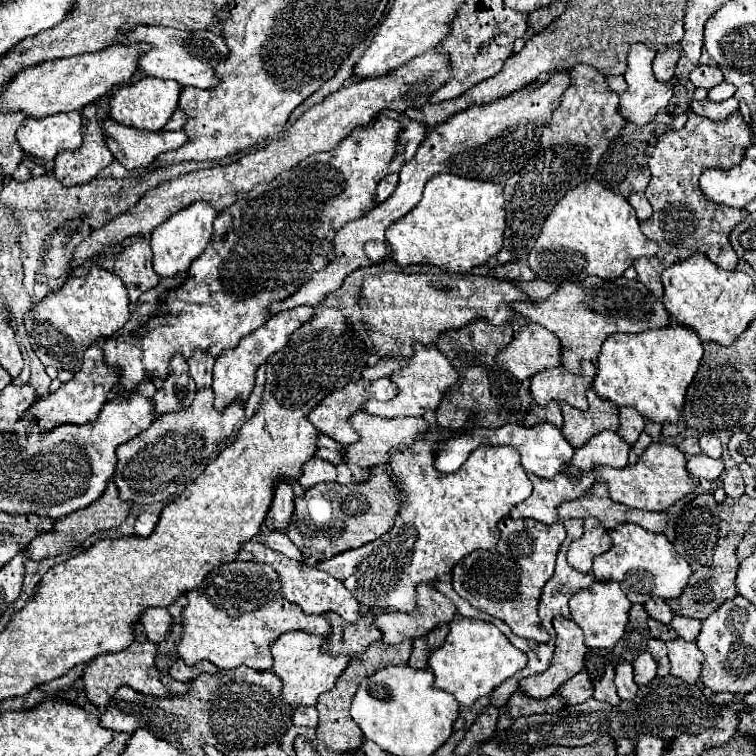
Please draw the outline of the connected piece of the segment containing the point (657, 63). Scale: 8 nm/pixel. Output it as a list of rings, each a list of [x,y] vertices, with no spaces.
[[[669,47],[665,53],[659,53],[653,61],[653,71],[655,71],[655,77],[659,81],[671,81],[673,73],[675,73],[675,65],[679,61],[679,49],[677,47]]]

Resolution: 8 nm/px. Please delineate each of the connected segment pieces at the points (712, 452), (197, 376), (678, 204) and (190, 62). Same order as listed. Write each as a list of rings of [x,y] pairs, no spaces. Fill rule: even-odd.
[[[703,435],[703,437],[699,437],[699,447],[701,447],[701,451],[703,451],[703,455],[707,455],[707,457],[721,457],[721,453],[723,453],[723,449],[721,449],[721,441],[717,439],[717,437],[713,437],[713,435]]]
[[[197,351],[197,355],[193,355],[193,359],[189,361],[189,373],[199,389],[211,387],[213,363],[215,363],[215,359],[211,355],[201,355],[201,351]]]
[[[687,111],[687,115],[687,125],[679,131],[667,131],[659,139],[649,159],[651,183],[645,191],[645,197],[653,207],[653,219],[649,219],[649,223],[641,223],[641,231],[651,241],[655,241],[661,251],[657,257],[637,259],[633,267],[637,269],[637,279],[657,297],[663,297],[661,273],[667,267],[685,261],[693,253],[703,253],[709,261],[727,271],[737,267],[737,255],[729,245],[729,233],[739,221],[743,221],[745,211],[737,211],[733,207],[713,207],[713,203],[705,203],[705,199],[701,199],[697,179],[709,167],[729,169],[733,163],[741,163],[745,147],[751,145],[751,129],[745,125],[741,113],[731,115],[721,123],[705,119],[693,111]]]
[[[139,27],[137,31],[133,31],[133,35],[129,35],[129,41],[125,41],[125,45],[133,41],[145,41],[153,45],[153,49],[145,53],[143,59],[139,59],[139,73],[159,79],[175,79],[183,87],[187,85],[201,89],[217,87],[219,79],[215,77],[215,67],[229,57],[227,43],[213,31],[187,33],[173,31],[171,27]]]

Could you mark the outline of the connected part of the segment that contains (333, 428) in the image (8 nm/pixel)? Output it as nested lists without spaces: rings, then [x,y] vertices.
[[[361,379],[361,383],[349,383],[347,387],[337,389],[333,395],[327,395],[325,401],[319,403],[319,405],[309,413],[307,419],[309,419],[323,435],[329,435],[331,439],[335,439],[335,441],[339,441],[339,443],[343,443],[343,445],[351,445],[351,443],[355,443],[355,441],[359,439],[359,435],[357,435],[357,431],[351,427],[349,417],[351,417],[355,411],[359,411],[359,409],[363,407],[363,403],[369,401],[369,399],[389,401],[389,399],[393,399],[395,395],[397,395],[397,385],[391,383],[391,379],[377,379],[377,381],[373,381],[373,383]]]

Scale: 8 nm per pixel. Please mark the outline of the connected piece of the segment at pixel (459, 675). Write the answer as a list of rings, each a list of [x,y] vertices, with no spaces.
[[[461,615],[451,623],[443,647],[431,651],[429,657],[429,669],[435,675],[435,685],[455,695],[455,699],[465,707],[471,707],[479,697],[489,695],[525,665],[527,655],[517,651],[497,627],[491,627],[491,623],[479,619],[465,619]]]

